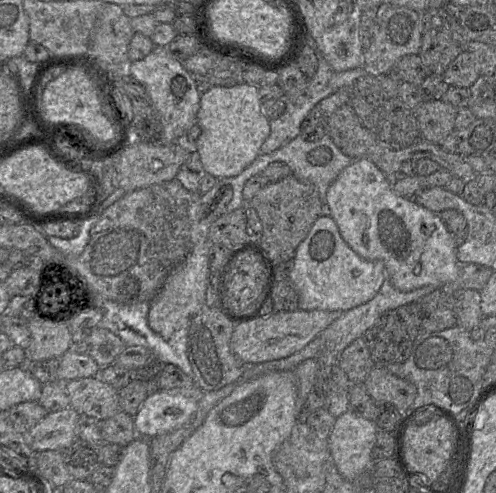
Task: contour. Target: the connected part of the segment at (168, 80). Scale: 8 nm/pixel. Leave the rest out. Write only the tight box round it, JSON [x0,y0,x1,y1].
[126,47,201,143]

